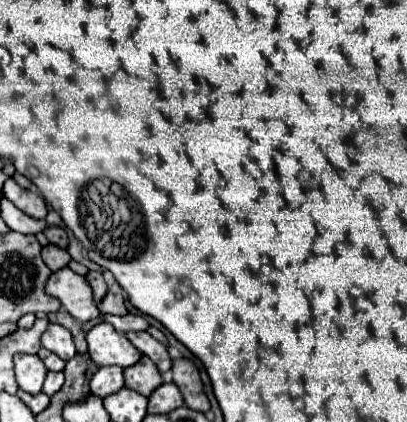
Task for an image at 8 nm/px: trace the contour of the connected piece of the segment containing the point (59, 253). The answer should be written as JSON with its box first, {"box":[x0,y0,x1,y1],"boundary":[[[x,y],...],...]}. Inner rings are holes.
{"box":[41,244,71,272],"boundary":[[[53,244],[43,246],[41,258],[43,258],[43,262],[51,268],[51,272],[57,272],[57,270],[65,268],[67,262],[71,260],[71,256],[67,254],[67,250],[63,250],[63,248],[59,248],[59,246],[53,246]]]}

